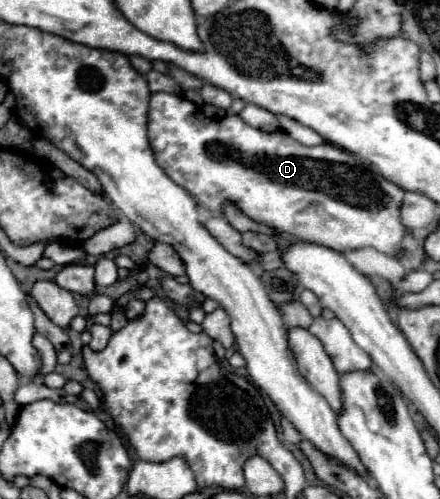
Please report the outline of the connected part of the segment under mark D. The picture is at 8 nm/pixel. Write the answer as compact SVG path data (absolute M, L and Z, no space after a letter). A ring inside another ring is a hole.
M155 92L149 100L149 142L155 152L157 164L165 174L185 188L199 204L211 212L221 212L227 202L233 202L245 216L255 222L267 224L281 234L289 234L303 242L321 244L337 252L353 248L375 248L389 256L401 252L401 238L405 236L405 226L399 220L399 206L403 200L403 190L367 168L365 184L365 164L355 156L337 146L303 146L293 140L287 132L263 132L241 120L239 114L227 112L223 118L205 118L197 104L189 102L185 96Z

